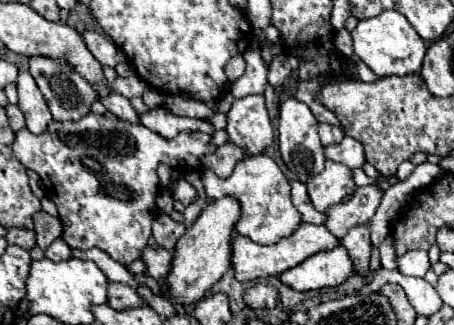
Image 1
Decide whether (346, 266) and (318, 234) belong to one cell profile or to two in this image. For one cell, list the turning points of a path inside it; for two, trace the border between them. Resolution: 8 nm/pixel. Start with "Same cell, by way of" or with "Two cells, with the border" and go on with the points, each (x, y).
Two cells, with the border (279, 276), (284, 271), (296, 267), (296, 265), (305, 261), (308, 257), (322, 251), (331, 251), (341, 244)

